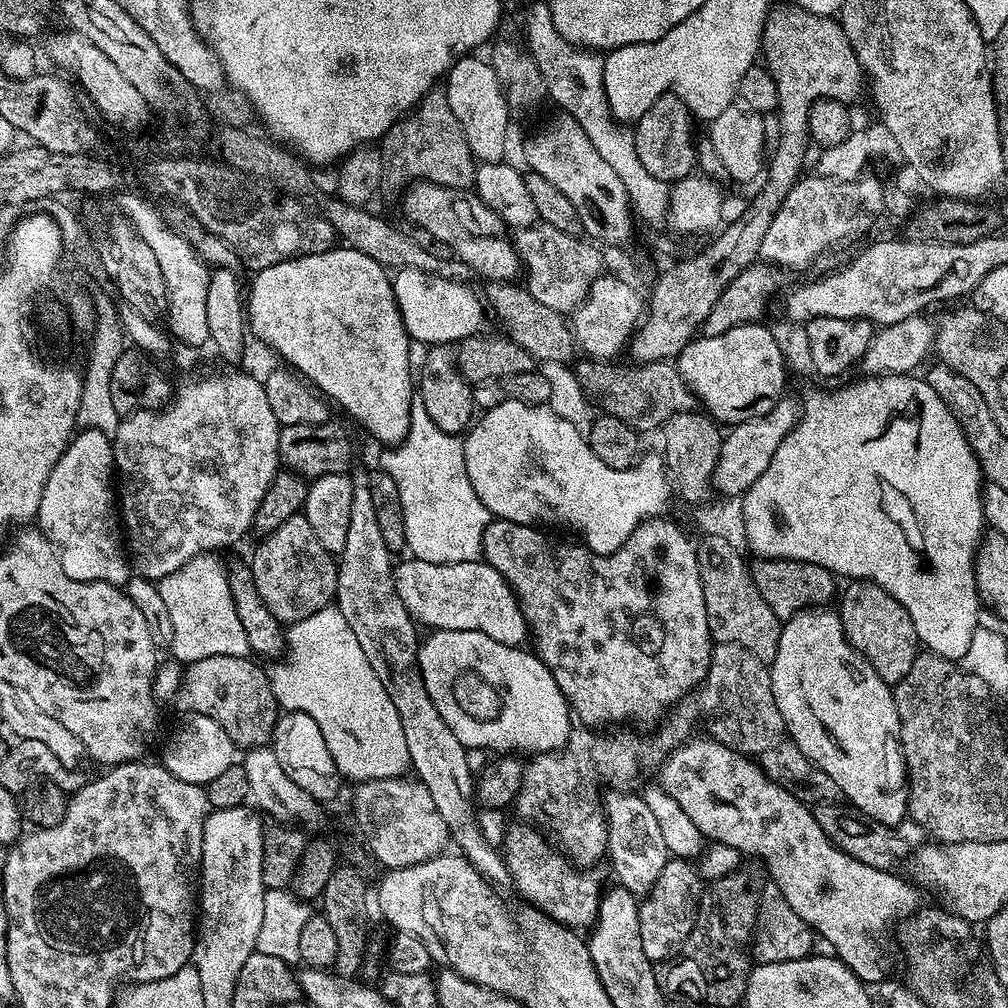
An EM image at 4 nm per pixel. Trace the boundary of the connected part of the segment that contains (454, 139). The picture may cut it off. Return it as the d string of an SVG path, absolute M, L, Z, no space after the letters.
M443 87L431 88L416 103L416 107L411 112L394 122L390 130L385 132L379 141L378 147L381 158L384 160L385 169L389 173L397 172L400 176L405 176L408 182L427 182L429 184L441 184L447 188L464 190L473 183L474 175L478 167L474 159L470 146L466 142L466 134L462 134L462 126L458 126L458 118L454 118L454 110L450 110L450 102Z

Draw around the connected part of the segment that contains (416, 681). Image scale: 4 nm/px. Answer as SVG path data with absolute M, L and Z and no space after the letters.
M353 471L351 477L354 499L350 502L346 546L342 546L338 553L334 607L342 612L347 625L354 630L374 673L378 674L379 681L394 702L406 736L411 771L415 779L430 790L430 798L434 798L434 806L448 827L451 843L460 847L457 848L459 855L465 856L485 880L496 886L507 885L508 868L504 865L503 855L482 836L478 808L474 803L474 773L468 765L468 749L454 738L454 730L442 722L442 714L438 714L434 702L430 702L430 694L426 694L418 659L418 625L396 593L394 556L382 539L382 530L378 530L374 498L370 498L368 489L368 472Z

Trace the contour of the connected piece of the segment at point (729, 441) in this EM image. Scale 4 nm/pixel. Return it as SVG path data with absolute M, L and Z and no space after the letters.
M780 399L774 410L770 410L770 414L762 414L762 418L750 418L741 424L733 424L723 433L718 462L712 475L713 489L721 497L743 497L748 488L754 486L758 478L762 478L762 470L766 470L766 466L770 466L770 458L774 458L774 450L782 446L786 434L790 434L798 419L797 401L795 404L788 399Z

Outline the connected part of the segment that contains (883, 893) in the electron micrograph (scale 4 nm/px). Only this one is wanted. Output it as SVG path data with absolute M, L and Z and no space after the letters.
M715 738L696 739L689 739L675 748L659 767L660 788L682 806L683 813L709 841L724 843L745 857L757 856L767 879L777 884L782 890L782 898L790 902L790 910L794 910L794 914L798 914L798 918L802 918L819 939L821 936L832 947L829 949L836 957L850 966L865 985L873 986L886 979L892 972L894 933L898 925L922 904L917 885L903 875L895 876L895 871L866 866L866 862L858 862L858 858L850 858L850 854L835 848L830 838L822 834L822 826L818 826L812 808L772 781L753 757L736 752Z

